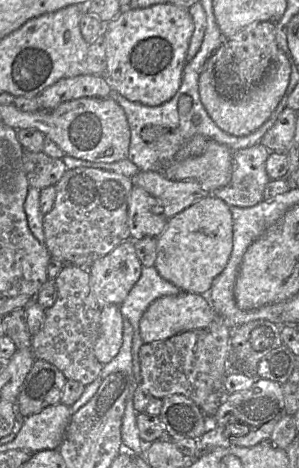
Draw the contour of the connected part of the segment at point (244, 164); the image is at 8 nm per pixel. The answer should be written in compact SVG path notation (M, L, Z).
M260 143L235 151L231 180L213 195L230 207L253 207L261 203L265 187L270 181L266 161L271 153Z

